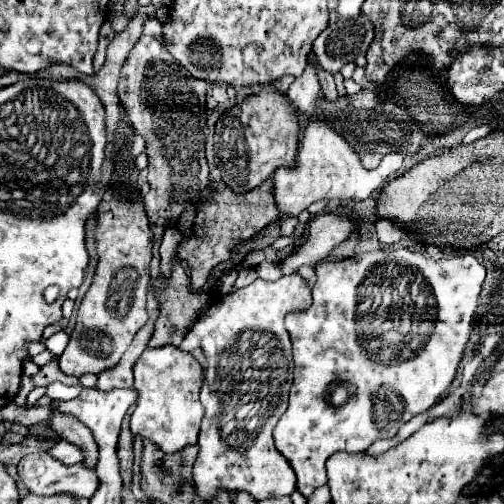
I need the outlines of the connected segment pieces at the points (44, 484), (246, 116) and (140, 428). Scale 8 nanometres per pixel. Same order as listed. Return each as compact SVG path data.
M43 451L25 455L17 467L19 477L35 495L71 493L89 499L97 487L95 471L87 471L81 463L67 467Z
M263 85L259 93L249 95L243 99L241 105L229 107L215 125L215 165L221 171L221 181L227 183L235 193L247 193L257 187L257 183L263 183L267 177L275 173L283 163L291 163L295 157L295 143L299 141L299 119L295 113L295 107L277 89L271 89L271 85Z
M163 345L143 351L143 355L133 367L133 375L135 375L133 389L137 391L137 407L131 413L131 433L143 439L151 439L165 453L175 453L185 445L195 445L199 437L201 419L205 413L203 405L199 403L199 379L203 379L203 371L199 371L199 363L195 363L195 359L189 353L179 351L179 347Z

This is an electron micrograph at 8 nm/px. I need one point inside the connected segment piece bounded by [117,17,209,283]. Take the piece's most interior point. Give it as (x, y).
(166, 105)

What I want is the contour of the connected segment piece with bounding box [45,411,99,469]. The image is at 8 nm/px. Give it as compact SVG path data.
M49 411L45 423L65 441L77 445L83 453L83 465L87 469L97 469L97 461L99 461L99 453L95 447L95 439L93 433L87 425L83 425L75 415L69 413L59 413L59 411Z

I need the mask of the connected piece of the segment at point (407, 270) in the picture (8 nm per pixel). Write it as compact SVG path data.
M411 247L385 249L385 251L377 249L377 251L357 255L357 257L347 257L347 259L337 259L337 261L323 261L323 263L317 263L313 269L315 269L315 285L313 285L313 303L311 303L311 307L307 307L303 311L287 313L287 317L285 317L285 329L289 331L291 341L293 341L295 369L293 369L293 387L291 387L291 393L289 393L289 407L283 413L283 417L279 419L279 423L277 423L275 431L273 431L277 451L293 467L293 471L297 475L297 489L305 497L309 497L317 487L325 485L325 481L327 481L327 477L325 477L325 461L329 459L329 455L333 455L337 451L361 453L377 439L395 437L397 429L405 421L409 421L411 417L427 411L431 405L435 405L441 399L441 395L449 389L451 381L455 379L455 371L457 371L457 367L461 363L465 343L467 343L469 333L473 329L475 309L477 309L477 303L479 303L479 295L481 295L481 285L485 281L485 267L473 255L455 255L455 257L449 257L449 259L433 261L433 259L425 257L423 253L411 249Z

